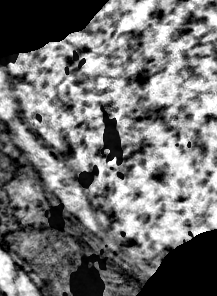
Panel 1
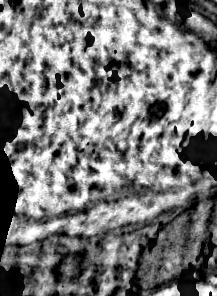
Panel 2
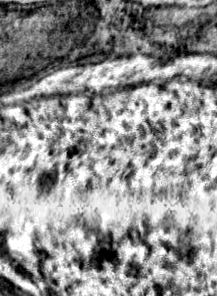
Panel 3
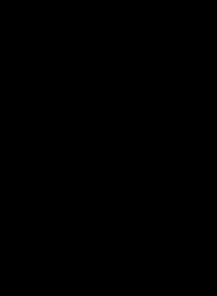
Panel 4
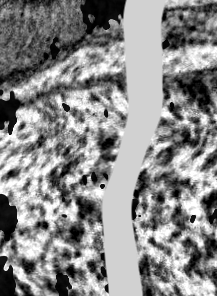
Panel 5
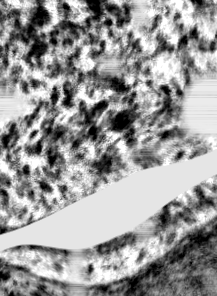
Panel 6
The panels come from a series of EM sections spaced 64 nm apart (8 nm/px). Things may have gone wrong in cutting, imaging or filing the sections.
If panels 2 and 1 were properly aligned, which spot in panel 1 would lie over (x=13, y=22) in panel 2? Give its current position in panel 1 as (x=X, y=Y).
(x=185, y=9)

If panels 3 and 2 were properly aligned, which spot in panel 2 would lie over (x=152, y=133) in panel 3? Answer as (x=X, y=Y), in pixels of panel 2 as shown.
(x=59, y=168)

